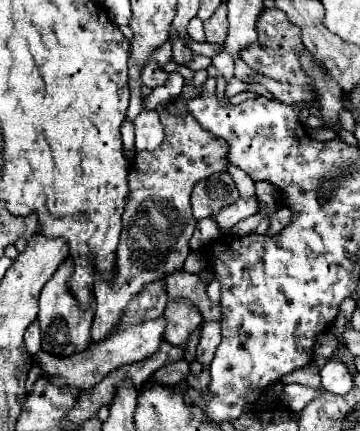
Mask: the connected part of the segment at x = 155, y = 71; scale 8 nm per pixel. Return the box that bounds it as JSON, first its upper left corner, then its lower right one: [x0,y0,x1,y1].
[140,61,168,87]

